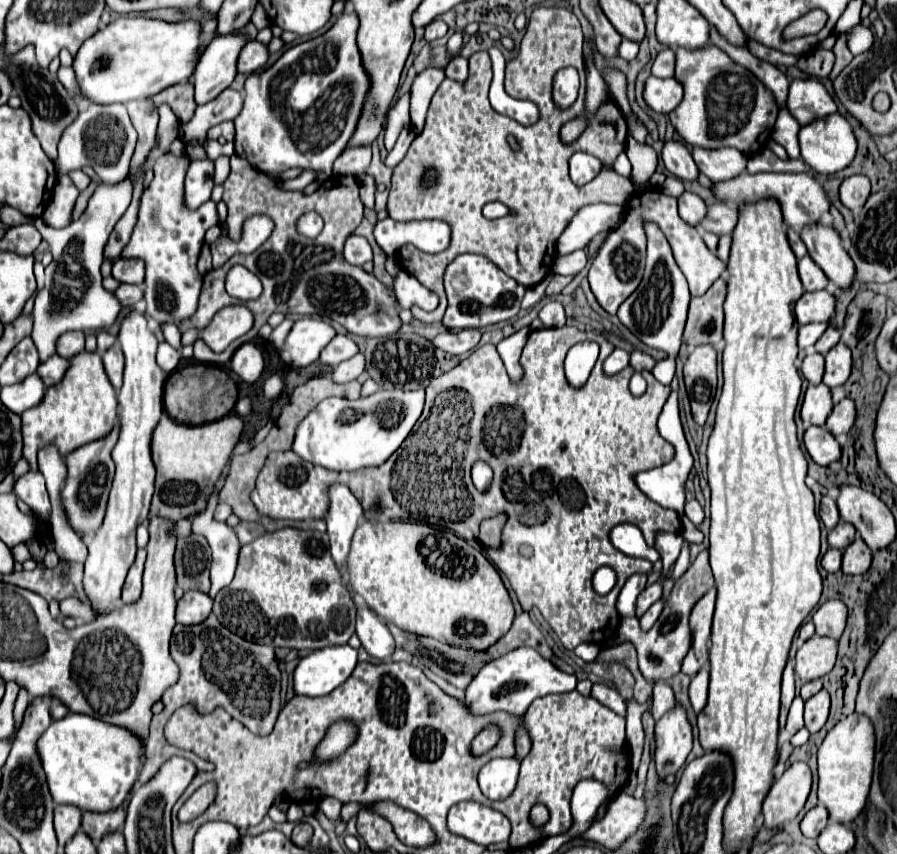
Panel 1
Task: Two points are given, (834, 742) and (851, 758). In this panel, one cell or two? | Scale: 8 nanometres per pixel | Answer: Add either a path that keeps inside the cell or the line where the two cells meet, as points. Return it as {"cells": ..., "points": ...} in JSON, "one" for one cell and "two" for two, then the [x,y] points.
{"cells":"one","points":[[841,755]]}

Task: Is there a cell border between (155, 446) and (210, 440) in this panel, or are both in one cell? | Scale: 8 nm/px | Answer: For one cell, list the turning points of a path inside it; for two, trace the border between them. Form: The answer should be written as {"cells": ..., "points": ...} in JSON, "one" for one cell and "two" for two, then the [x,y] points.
{"cells":"one","points":[[183,449]]}

